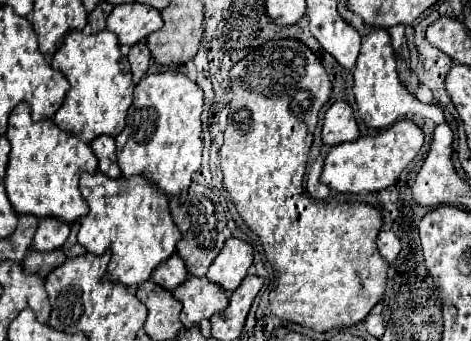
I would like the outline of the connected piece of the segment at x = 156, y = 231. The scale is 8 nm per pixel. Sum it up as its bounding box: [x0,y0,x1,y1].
[77,172,181,286]

